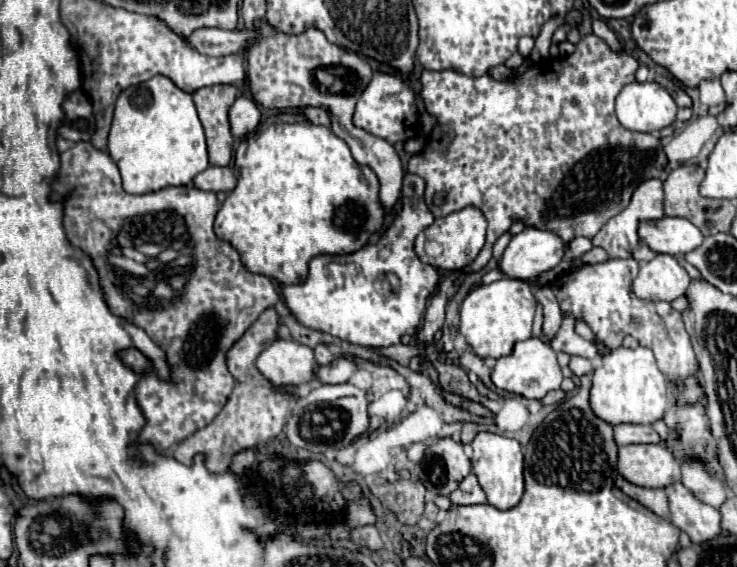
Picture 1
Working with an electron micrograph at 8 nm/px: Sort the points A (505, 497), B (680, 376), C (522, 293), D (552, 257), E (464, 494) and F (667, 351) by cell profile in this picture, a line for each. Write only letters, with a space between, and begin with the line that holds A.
A
B F
C
D
E

